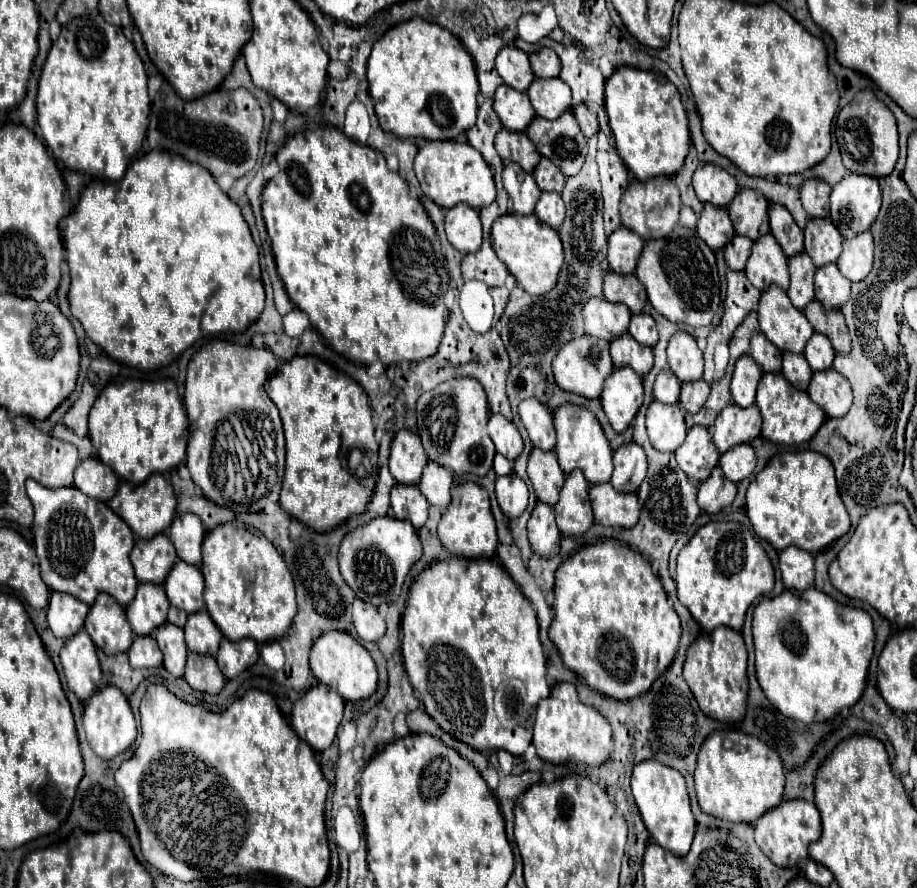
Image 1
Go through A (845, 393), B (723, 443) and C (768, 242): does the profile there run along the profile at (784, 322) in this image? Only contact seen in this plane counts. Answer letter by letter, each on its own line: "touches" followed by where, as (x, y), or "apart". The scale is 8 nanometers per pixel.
A: apart
B: apart
C: touches (775, 285)

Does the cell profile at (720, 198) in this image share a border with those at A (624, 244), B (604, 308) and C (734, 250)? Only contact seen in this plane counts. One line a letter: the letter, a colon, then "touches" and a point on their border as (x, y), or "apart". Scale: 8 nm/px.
A: apart
B: apart
C: apart

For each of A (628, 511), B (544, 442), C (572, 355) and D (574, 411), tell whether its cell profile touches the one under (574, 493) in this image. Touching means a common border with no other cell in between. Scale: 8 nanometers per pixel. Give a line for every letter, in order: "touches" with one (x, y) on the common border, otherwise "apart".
A: touches (590, 504)
B: apart
C: apart
D: touches (583, 474)

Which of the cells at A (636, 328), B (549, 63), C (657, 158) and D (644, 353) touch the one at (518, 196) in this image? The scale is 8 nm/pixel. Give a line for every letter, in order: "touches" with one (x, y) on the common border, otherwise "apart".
A: apart
B: apart
C: apart
D: apart

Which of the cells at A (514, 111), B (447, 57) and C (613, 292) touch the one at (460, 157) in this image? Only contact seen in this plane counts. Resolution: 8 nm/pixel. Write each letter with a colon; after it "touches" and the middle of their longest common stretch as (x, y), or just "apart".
A: apart
B: touches (440, 139)
C: apart

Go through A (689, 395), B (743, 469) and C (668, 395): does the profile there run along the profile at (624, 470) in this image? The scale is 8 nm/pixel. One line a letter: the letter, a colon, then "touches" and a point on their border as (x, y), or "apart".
A: apart
B: apart
C: apart

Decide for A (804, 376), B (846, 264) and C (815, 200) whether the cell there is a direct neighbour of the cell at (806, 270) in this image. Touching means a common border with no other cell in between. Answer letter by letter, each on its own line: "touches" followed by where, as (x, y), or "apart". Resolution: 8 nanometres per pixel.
A: apart
B: apart
C: apart

